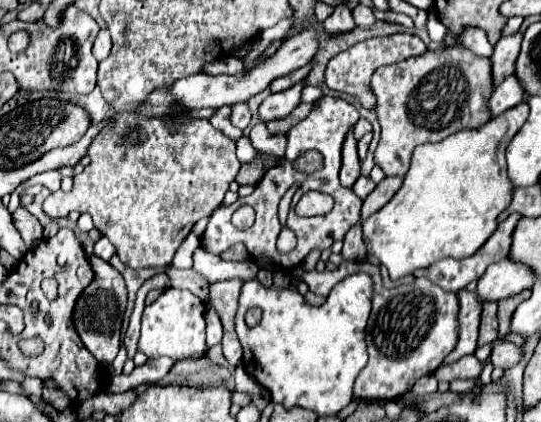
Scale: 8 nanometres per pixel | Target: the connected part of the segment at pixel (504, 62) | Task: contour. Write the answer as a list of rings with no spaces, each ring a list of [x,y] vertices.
[[[515,33],[515,35],[509,35],[509,37],[501,37],[497,41],[497,45],[493,49],[493,55],[491,55],[493,87],[497,87],[499,83],[503,83],[503,79],[513,75],[515,59],[519,55],[519,47],[521,47],[521,33]]]

